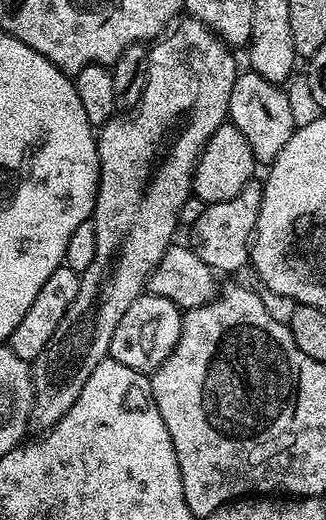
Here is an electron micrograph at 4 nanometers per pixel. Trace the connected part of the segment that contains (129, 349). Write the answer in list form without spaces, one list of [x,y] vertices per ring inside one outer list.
[[[149,291],[124,311],[120,323],[116,323],[116,331],[112,331],[112,343],[108,356],[116,363],[124,363],[124,367],[132,367],[147,375],[153,374],[172,355],[182,330],[183,310],[173,305],[168,299],[158,297]]]

